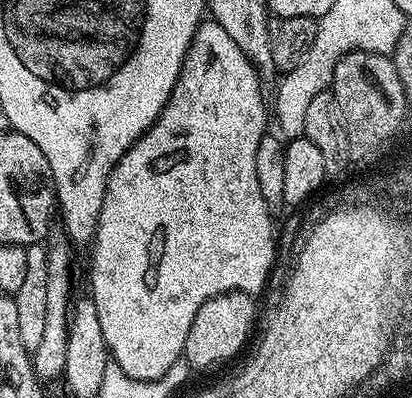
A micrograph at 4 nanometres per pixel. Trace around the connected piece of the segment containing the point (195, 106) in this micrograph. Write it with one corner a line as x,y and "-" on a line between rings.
214,20
200,22
187,49
183,67
177,76
177,84
165,108
159,113
159,119
127,149
125,156
121,156
109,176
99,223
95,226
89,297
95,302
97,316
101,320
101,332
105,336
105,344
114,365
119,366
133,380
157,382
175,362
183,358
185,340
189,336
189,328
193,328
193,316
197,316
197,308
201,308
205,300
218,294
227,294
231,290
240,290
255,296
268,285
271,267
275,263
277,236
275,240
275,226
271,223
272,207
265,204
261,196
261,184
257,184
257,144
261,144
263,135
269,130
269,106
268,103
267,106
263,103
263,97
265,91
259,84
259,73
255,71
255,66
247,59
245,52
237,48
233,36
229,36
229,32

